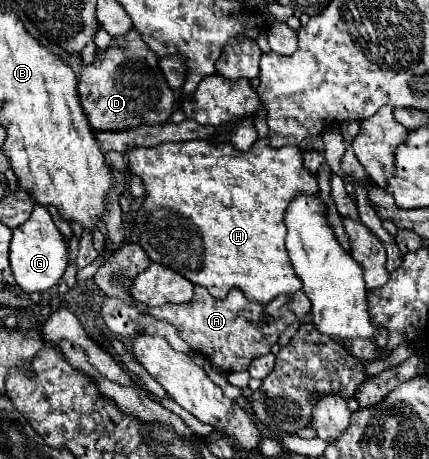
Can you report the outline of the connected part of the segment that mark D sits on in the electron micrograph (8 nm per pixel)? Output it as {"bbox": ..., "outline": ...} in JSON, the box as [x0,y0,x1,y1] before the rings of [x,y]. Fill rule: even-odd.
{"bbox":[78,30,176,130],"outline":[[[136,30],[128,32],[128,36],[120,40],[120,44],[112,44],[104,54],[96,56],[90,66],[82,66],[78,94],[80,106],[94,130],[126,130],[142,124],[164,124],[170,120],[176,106],[176,94],[166,84],[162,70],[158,68],[158,58],[154,56],[154,52],[150,52],[148,46],[144,46],[144,40],[140,40],[140,34]]]}

